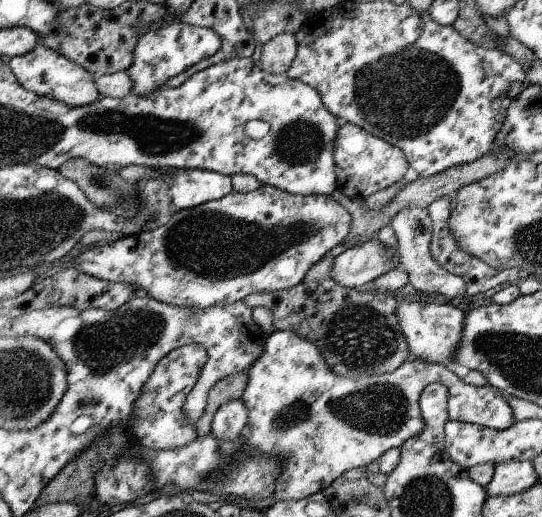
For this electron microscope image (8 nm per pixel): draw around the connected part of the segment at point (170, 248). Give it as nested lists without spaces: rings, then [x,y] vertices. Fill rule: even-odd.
[[[260,185],[250,193],[230,192],[222,199],[203,203],[198,207],[190,209],[173,210],[173,213],[162,220],[154,230],[143,231],[135,236],[119,238],[113,243],[103,245],[103,247],[93,246],[73,259],[73,265],[77,271],[83,271],[86,275],[91,275],[96,279],[103,279],[114,283],[129,283],[138,292],[163,302],[171,306],[189,307],[195,309],[207,309],[207,307],[225,307],[231,303],[236,303],[253,293],[273,293],[295,287],[303,281],[303,277],[309,273],[309,269],[314,267],[327,252],[337,245],[343,243],[352,228],[352,215],[340,205],[332,195],[294,195],[287,193],[279,187],[271,185]]]

